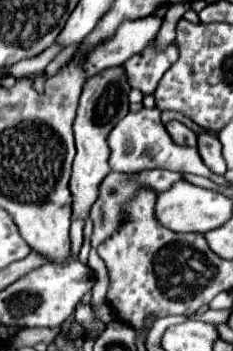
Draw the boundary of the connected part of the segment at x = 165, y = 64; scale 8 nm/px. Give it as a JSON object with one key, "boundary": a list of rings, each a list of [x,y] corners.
{"boundary":[[[150,42],[140,54],[134,54],[122,64],[130,88],[138,88],[144,96],[154,94],[160,78],[180,58],[180,48],[172,42],[168,48],[158,50],[156,42]]]}

